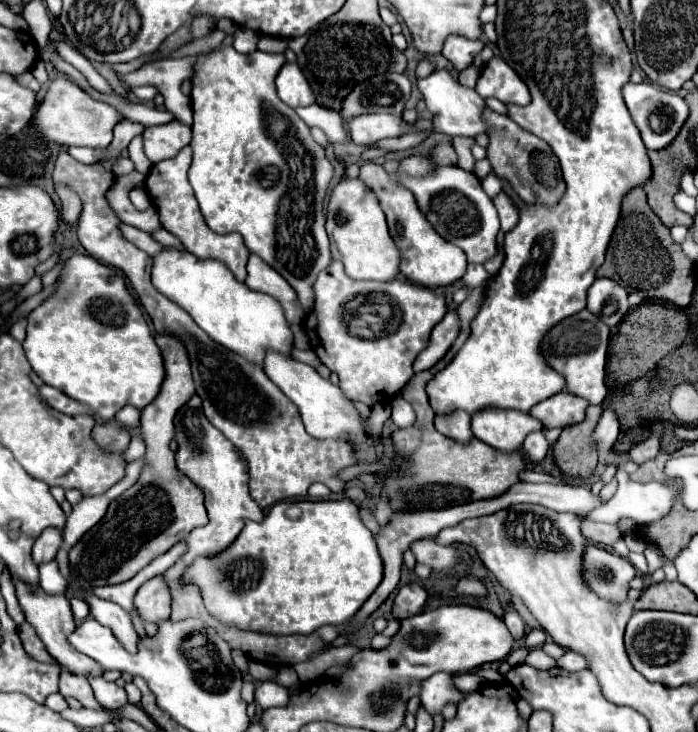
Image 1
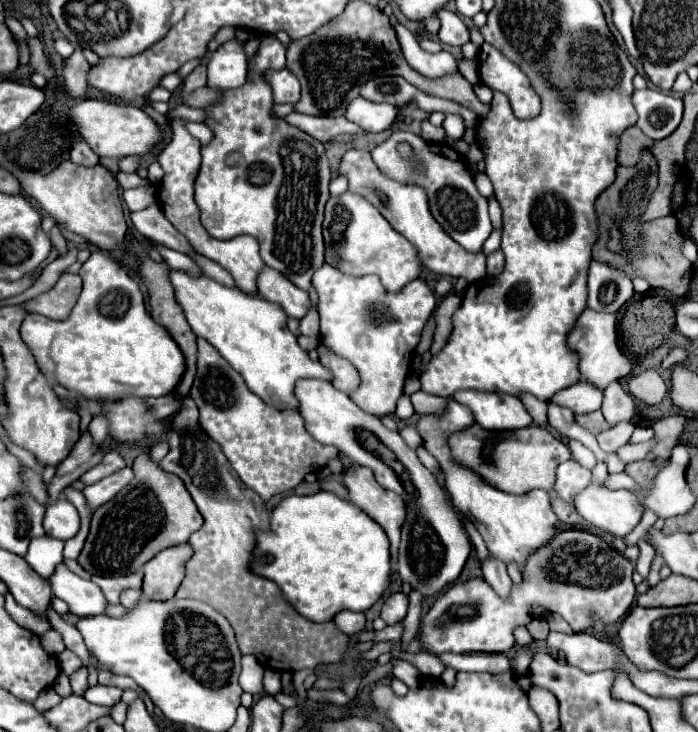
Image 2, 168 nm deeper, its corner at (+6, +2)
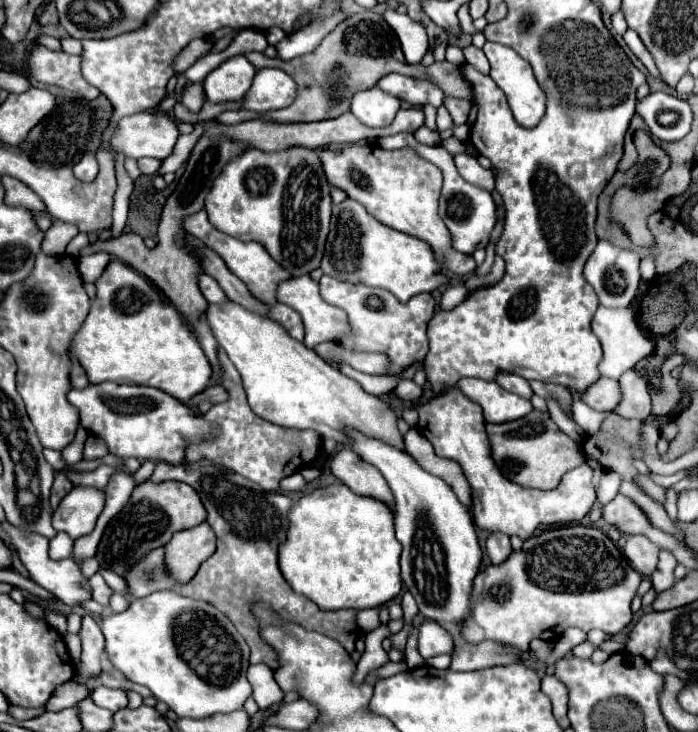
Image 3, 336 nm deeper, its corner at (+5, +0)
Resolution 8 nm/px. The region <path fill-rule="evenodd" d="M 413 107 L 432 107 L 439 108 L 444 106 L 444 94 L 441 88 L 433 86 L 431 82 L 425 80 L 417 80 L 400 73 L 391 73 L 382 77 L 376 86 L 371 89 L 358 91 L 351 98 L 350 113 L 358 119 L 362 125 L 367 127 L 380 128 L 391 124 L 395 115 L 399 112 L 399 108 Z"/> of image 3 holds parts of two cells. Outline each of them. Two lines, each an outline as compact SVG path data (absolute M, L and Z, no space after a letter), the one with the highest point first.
M391 73L382 77L376 87L385 94L400 99L405 107L432 107L444 106L444 94L441 88L433 86L431 82L417 80L400 73Z
M374 86L371 89L358 91L351 98L350 113L358 119L362 125L380 128L391 124L399 108L404 105L400 99L393 95L381 92Z

